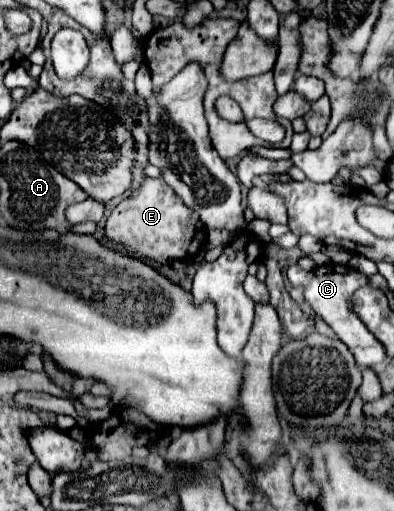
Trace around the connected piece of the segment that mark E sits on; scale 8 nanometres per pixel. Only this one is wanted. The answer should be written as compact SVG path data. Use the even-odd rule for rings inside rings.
M145 175L137 193L123 199L111 211L105 225L105 239L117 249L125 249L133 259L141 259L151 267L167 267L171 261L195 257L205 245L207 229L197 219L197 213L185 207L163 179Z

